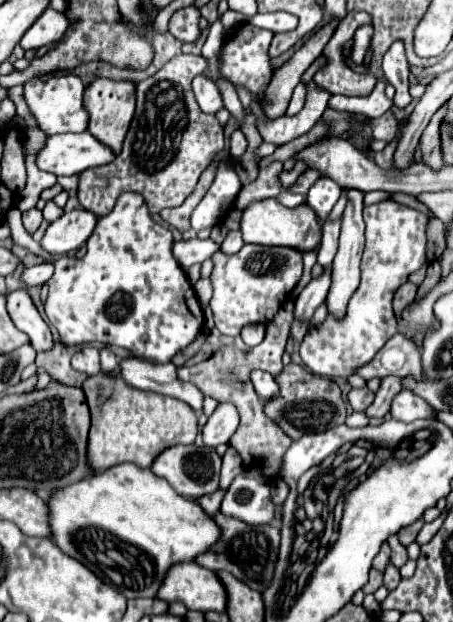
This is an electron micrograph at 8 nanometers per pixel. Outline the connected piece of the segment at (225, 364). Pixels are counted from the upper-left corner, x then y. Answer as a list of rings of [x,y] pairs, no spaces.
[[[288,300],[274,316],[274,320],[270,320],[268,324],[268,334],[264,338],[262,344],[254,346],[248,352],[242,352],[240,348],[234,346],[222,346],[218,348],[208,360],[194,364],[194,366],[180,366],[178,368],[178,378],[184,382],[192,382],[194,386],[202,388],[204,394],[208,394],[214,400],[224,400],[224,402],[232,402],[238,412],[240,412],[240,426],[238,432],[232,436],[230,444],[240,452],[242,462],[246,468],[254,468],[258,472],[262,472],[266,478],[272,478],[274,474],[280,474],[280,464],[282,464],[282,456],[286,452],[286,448],[290,448],[292,440],[278,428],[278,424],[274,424],[274,420],[270,420],[268,416],[264,416],[264,402],[260,400],[260,396],[254,390],[254,384],[250,380],[250,372],[260,368],[264,372],[270,372],[272,376],[278,376],[284,368],[282,364],[282,354],[286,348],[286,340],[290,336],[290,328],[294,322],[294,302]]]

